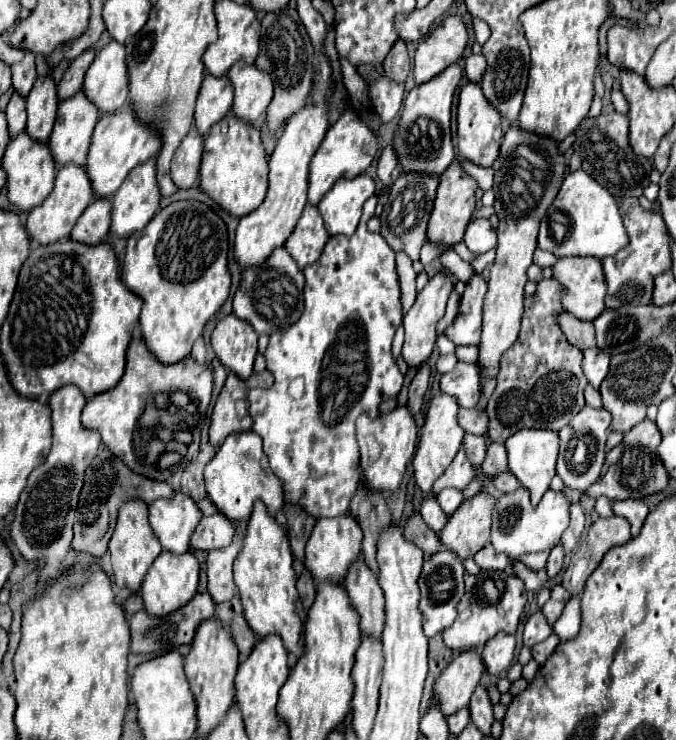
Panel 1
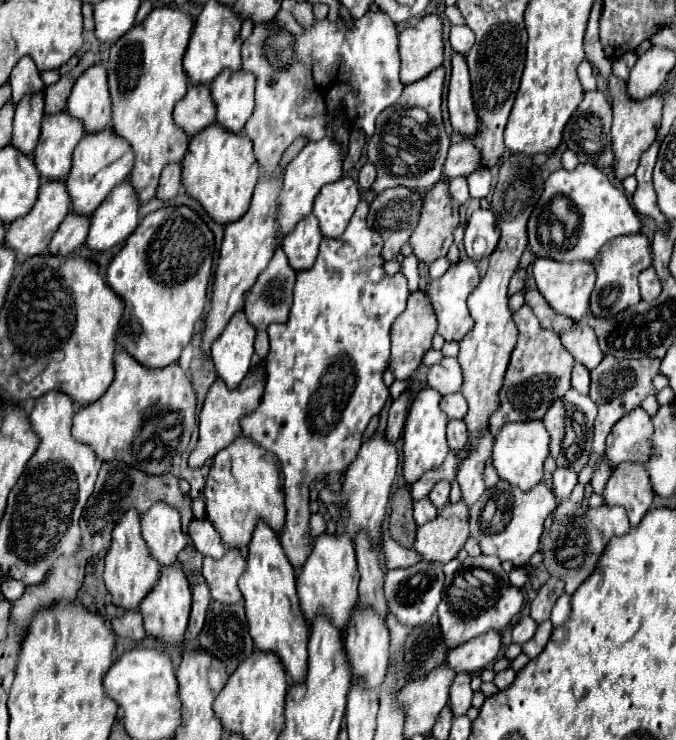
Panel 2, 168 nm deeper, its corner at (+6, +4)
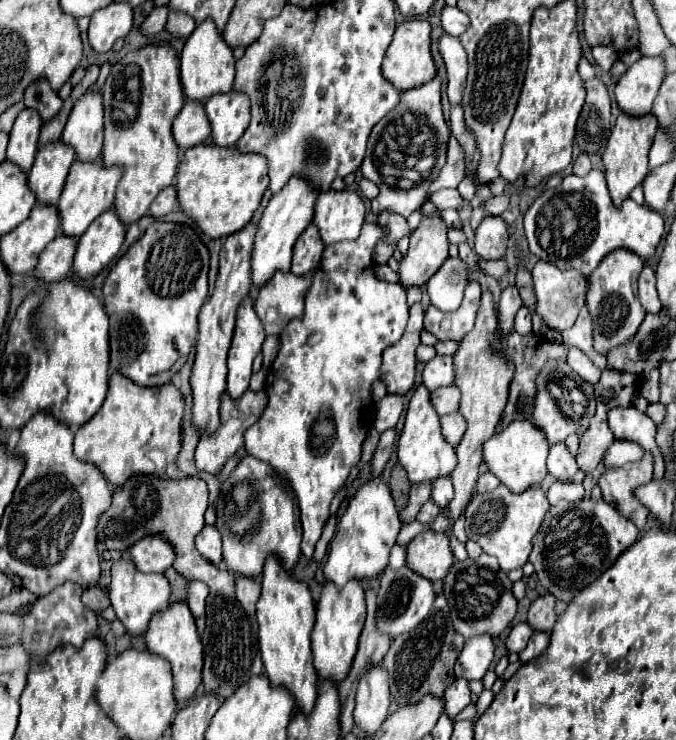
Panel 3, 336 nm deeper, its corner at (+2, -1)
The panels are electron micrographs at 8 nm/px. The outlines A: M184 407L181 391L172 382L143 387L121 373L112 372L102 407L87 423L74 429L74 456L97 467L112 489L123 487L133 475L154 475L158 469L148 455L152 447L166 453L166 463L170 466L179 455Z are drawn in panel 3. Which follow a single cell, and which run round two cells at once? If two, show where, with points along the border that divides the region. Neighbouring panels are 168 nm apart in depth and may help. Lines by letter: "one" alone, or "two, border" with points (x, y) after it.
A: one

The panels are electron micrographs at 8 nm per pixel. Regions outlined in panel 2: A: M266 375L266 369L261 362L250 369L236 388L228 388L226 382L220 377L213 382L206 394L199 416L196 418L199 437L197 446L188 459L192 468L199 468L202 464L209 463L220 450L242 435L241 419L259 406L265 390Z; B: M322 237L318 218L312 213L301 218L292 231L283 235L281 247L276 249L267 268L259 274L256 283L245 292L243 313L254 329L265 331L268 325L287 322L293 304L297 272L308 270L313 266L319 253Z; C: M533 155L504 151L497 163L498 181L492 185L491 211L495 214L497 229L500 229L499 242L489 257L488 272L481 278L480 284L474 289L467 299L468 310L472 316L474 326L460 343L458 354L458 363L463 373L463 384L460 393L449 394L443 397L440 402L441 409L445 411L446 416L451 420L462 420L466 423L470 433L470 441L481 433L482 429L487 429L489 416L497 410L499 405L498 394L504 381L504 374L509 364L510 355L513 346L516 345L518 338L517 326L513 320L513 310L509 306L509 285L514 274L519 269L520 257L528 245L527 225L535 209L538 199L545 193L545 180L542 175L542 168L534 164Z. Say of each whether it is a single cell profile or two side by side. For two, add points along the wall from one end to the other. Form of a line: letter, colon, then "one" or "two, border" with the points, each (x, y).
A: one
B: two, border (281, 246), (289, 265), (296, 272)
C: two, border (460, 392), (467, 406), (467, 412), (463, 420)

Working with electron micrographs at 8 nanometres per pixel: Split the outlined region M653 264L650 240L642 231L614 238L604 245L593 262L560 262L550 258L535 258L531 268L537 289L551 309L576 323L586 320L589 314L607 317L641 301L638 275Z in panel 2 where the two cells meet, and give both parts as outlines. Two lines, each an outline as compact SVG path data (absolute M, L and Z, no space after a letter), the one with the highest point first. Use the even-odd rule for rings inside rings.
M642 231L614 238L604 245L592 264L596 269L596 281L590 299L590 314L596 317L615 315L641 301L638 275L646 268L652 267L652 244Z
M537 257L531 268L537 289L551 309L567 318L573 318L578 324L587 319L590 314L591 294L596 281L596 269L591 262L560 262L550 258Z

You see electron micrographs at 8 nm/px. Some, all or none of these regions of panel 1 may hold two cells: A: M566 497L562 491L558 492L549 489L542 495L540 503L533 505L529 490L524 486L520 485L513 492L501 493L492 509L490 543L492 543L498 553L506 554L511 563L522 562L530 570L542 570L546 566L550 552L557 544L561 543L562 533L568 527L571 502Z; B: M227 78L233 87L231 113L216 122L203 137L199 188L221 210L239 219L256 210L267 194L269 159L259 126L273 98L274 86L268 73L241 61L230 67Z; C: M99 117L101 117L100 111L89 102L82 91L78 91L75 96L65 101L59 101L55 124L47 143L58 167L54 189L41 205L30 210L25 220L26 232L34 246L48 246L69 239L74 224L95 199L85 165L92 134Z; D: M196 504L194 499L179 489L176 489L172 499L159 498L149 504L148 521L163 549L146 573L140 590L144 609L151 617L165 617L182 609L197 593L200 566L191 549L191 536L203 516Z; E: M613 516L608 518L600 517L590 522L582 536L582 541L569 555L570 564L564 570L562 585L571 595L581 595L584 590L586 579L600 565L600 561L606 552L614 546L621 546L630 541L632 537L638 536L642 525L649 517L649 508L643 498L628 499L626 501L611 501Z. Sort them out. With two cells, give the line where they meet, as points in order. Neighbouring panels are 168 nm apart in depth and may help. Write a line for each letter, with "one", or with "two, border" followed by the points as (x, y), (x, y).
A: one
B: two, border (230, 113), (250, 124), (258, 126)
C: two, border (84, 167), (68, 163), (58, 168)
D: two, border (191, 550), (180, 554), (171, 553), (166, 550), (163, 551)
E: two, border (614, 515), (620, 515), (626, 520), (630, 525), (630, 534), (632, 536)

